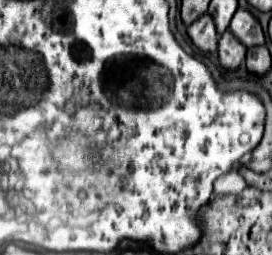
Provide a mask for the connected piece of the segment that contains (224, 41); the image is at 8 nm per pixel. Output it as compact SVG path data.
M228 28L218 40L218 54L220 54L220 64L224 68L236 70L240 66L240 62L244 60L246 46L242 42L238 42L238 38L234 38L234 34Z

